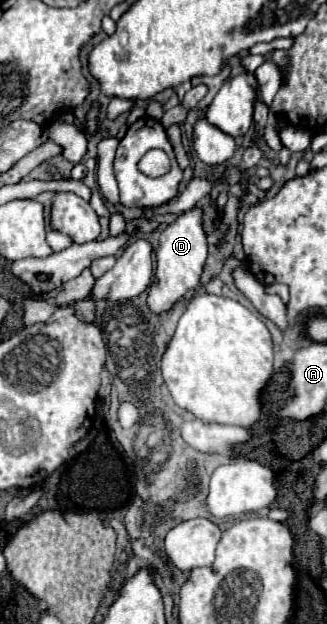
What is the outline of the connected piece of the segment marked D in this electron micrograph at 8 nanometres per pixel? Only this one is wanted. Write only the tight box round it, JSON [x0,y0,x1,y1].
[147,209,207,315]

